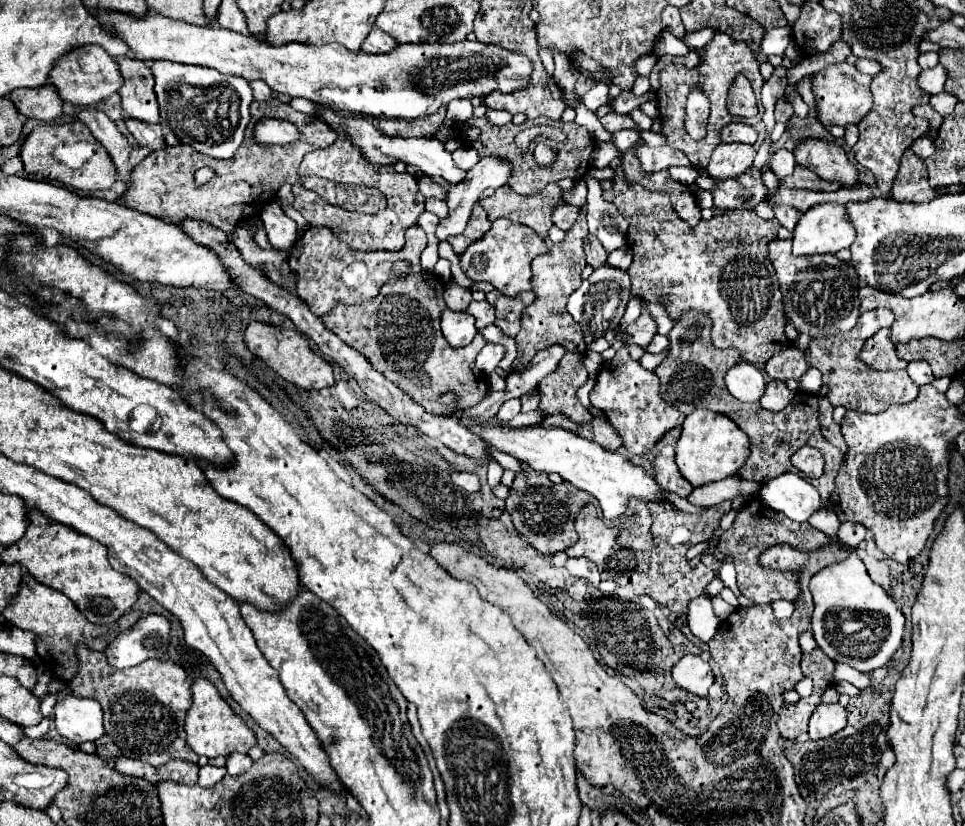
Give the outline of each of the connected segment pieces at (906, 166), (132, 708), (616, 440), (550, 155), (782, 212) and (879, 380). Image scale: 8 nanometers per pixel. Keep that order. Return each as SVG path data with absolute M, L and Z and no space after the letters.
M907 149L901 157L901 169L897 173L897 181L893 183L893 197L897 201L929 201L937 197L929 185L925 161L911 149Z
M77 645L75 655L79 665L69 689L77 697L93 697L101 703L105 713L105 733L113 737L125 757L155 767L171 759L197 763L197 755L185 743L183 731L183 719L191 705L191 679L181 665L149 659L131 669L113 669L107 665L103 653L93 651L87 645Z
M593 419L585 425L577 425L575 433L599 443L603 449L609 449L609 451L615 451L623 445L621 437L615 433L615 429L611 427L609 421L599 421L599 419Z
M537 143L535 151L533 151L533 157L535 157L535 163L537 163L539 167L549 167L549 165L555 161L557 151L551 149L551 147L544 143Z
M779 205L779 207L775 207L773 211L775 211L777 221L779 221L785 229L789 229L789 231L795 229L795 225L797 225L797 221L799 221L799 215L801 215L797 209L793 209L793 207L785 207L785 205Z
M877 309L877 311L867 311L859 317L857 325L843 335L835 337L821 337L821 339L811 339L809 347L811 353L807 357L811 367L817 367L823 373L823 383L829 385L829 401L831 405L843 405L847 409L857 409L857 411L869 411L869 413L879 413L887 409L891 403L909 403L917 397L919 387L909 381L909 375L905 371L875 371L869 369L863 361L857 361L857 353L861 351L863 343L875 335L883 327L893 325L893 313L887 309Z

